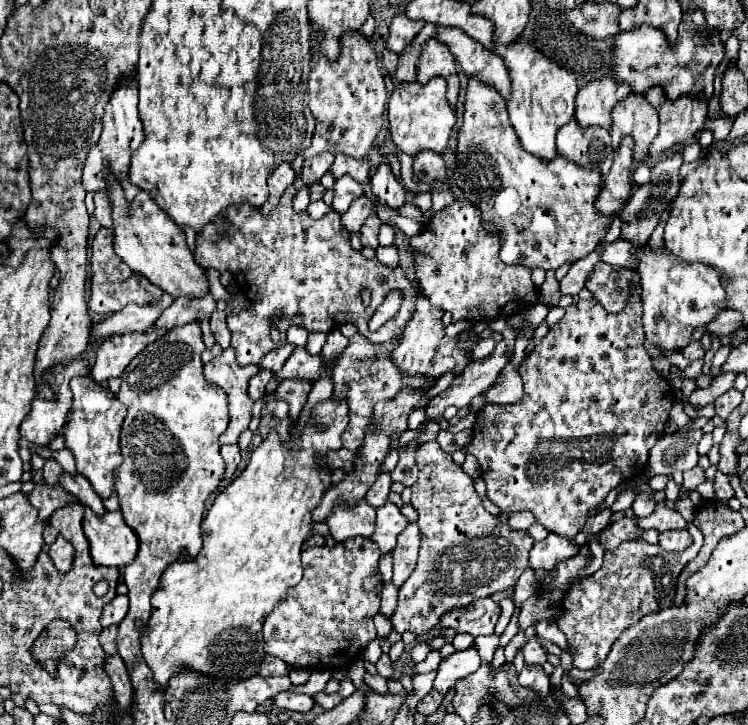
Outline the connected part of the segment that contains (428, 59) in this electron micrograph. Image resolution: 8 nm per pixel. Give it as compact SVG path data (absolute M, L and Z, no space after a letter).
M430 39L420 53L420 59L416 65L416 81L426 83L428 79L438 77L438 75L448 79L446 97L448 97L450 105L456 105L456 99L458 99L458 87L454 87L454 85L458 85L456 61L446 45L442 45L436 39Z

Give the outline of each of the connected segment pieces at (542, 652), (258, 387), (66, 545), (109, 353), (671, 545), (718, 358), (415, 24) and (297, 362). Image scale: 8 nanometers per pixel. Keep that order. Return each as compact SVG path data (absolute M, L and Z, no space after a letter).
M536 635L522 647L522 653L524 653L524 663L530 665L530 667L546 663L546 649L542 649Z
M260 371L256 377L250 379L250 387L248 387L248 395L252 401L258 401L264 397L266 393L266 385L268 381L272 379L272 373L270 371Z
M58 535L56 537L56 541L50 545L50 551L48 551L48 555L50 555L50 559L52 559L52 563L54 563L54 567L58 569L58 571L70 571L70 567L72 567L72 561L74 561L74 547L72 547L72 543L70 541L66 541L62 535Z
M150 327L146 333L124 333L104 339L96 351L96 363L92 367L92 377L96 383L112 377L120 377L126 365L150 343L166 335L162 327Z
M686 529L664 531L664 533L660 533L660 545L666 551L684 551L692 545L692 537Z
M722 345L715 353L712 359L712 366L710 369L710 374L713 378L719 375L720 367L725 363L730 354L730 351L731 347L729 345Z
M398 13L390 23L390 33L386 39L386 47L394 53L402 53L404 47L420 33L424 27L422 21L412 21L404 13Z
M296 347L290 355L290 359L284 363L284 367L276 373L276 377L282 379L292 379L292 377L302 377L302 379L320 379L320 373L324 369L322 357L320 355L310 355L304 347Z

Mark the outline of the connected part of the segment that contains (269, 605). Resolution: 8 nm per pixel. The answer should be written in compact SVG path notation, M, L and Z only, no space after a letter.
M332 397L332 399L326 399L318 405L314 405L314 409L310 413L310 419L308 419L306 427L302 429L300 437L290 437L290 443L282 443L280 437L276 435L276 431L270 431L270 433L274 433L274 437L268 433L268 437L260 443L260 447L252 453L252 459L250 459L248 467L240 473L240 477L236 477L216 497L216 501L212 503L208 515L202 521L204 547L200 551L200 555L194 561L182 559L182 561L172 563L160 579L160 589L152 595L152 617L148 621L148 627L142 633L142 655L144 655L144 661L148 663L148 667L154 671L154 681L156 683L166 687L170 677L178 675L178 671L182 671L182 669L196 669L196 671L202 671L202 673L206 673L210 677L216 677L216 679L248 679L258 671L258 665L262 663L262 657L264 657L264 651L262 651L262 645L264 645L264 641L262 641L262 621L278 605L278 601L286 597L286 591L302 579L300 553L302 553L304 541L310 539L310 535L312 535L312 527L314 527L312 511L318 507L318 503L320 503L324 491L328 489L328 485L332 485L332 479L330 479L332 471L328 469L328 457L326 455L328 455L328 451L334 451L334 449L342 447L340 435L344 433L346 425L348 425L348 403L346 401L340 401L340 399Z

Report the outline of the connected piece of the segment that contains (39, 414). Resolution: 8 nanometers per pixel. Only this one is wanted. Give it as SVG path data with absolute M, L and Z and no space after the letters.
M74 359L70 363L58 363L58 367L54 367L54 371L46 371L46 381L50 383L50 387L54 387L54 399L42 399L38 393L34 395L34 403L30 409L30 415L26 415L26 419L20 425L20 445L18 445L18 453L22 457L24 463L30 461L30 445L48 445L64 427L66 423L66 415L72 407L72 391L70 391L70 379L76 375L90 375L90 363L86 359Z

